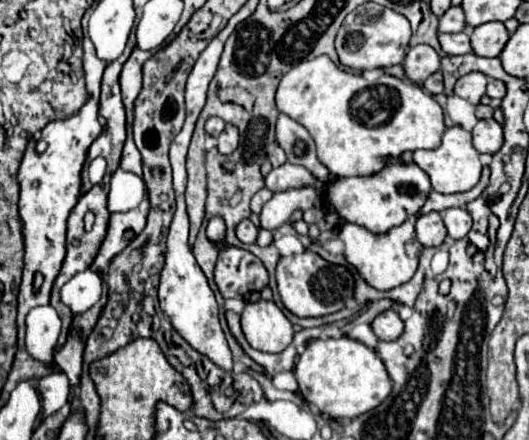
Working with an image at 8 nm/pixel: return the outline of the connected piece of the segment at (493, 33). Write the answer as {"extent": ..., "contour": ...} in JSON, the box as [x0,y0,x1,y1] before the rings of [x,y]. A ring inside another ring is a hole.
{"extent":[470,22,508,58],"contour":[[[486,22],[484,26],[476,26],[472,30],[470,42],[472,42],[472,50],[478,56],[494,58],[494,56],[500,56],[502,48],[506,46],[508,30],[504,22]]]}

